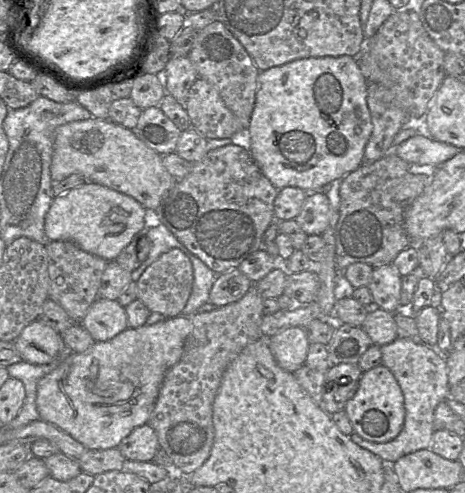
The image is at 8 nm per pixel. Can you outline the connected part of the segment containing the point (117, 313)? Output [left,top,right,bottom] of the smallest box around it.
[75,298,128,342]

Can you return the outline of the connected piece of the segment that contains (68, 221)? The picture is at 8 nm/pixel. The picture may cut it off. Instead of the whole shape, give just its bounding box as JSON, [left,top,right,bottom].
[45,182,147,262]

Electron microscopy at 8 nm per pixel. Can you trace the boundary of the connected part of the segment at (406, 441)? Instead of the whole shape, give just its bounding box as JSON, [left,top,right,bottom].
[351,338,449,462]

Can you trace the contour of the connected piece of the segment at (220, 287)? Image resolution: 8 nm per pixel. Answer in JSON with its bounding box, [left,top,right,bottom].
[209,268,253,307]

